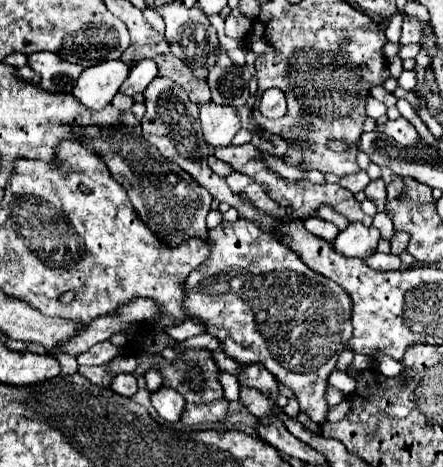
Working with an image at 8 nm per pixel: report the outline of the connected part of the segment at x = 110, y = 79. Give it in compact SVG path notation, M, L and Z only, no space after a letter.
M107 60L105 64L85 68L73 86L73 96L89 110L101 110L111 104L127 76L129 66L123 60Z

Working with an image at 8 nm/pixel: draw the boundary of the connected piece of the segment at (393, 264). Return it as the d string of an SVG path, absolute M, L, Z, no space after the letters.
M379 252L369 256L369 260L365 260L365 264L369 268L381 270L381 272L389 272L389 270L399 270L401 268L399 256L395 256L395 254L379 254Z

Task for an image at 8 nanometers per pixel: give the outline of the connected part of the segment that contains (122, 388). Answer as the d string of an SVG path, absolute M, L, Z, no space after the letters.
M117 374L111 380L111 390L123 396L133 396L137 392L137 380L133 374Z

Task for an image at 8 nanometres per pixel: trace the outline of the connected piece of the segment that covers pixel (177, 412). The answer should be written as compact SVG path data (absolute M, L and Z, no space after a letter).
M161 386L157 392L149 394L151 406L155 408L155 412L167 420L167 422L179 422L183 406L185 406L185 398L181 398L173 388L165 388Z

